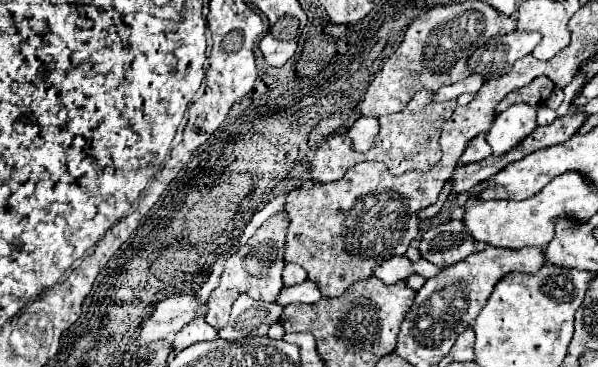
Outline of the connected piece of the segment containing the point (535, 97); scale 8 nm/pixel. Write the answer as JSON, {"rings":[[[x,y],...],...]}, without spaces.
{"rings":[[[537,76],[537,78],[535,78],[533,82],[529,82],[527,86],[517,88],[515,92],[509,92],[509,94],[499,102],[499,106],[495,108],[495,112],[499,114],[499,112],[503,112],[503,110],[507,110],[509,106],[519,104],[519,102],[537,108],[537,106],[541,106],[541,104],[551,96],[553,88],[555,88],[555,84],[553,84],[547,76]]]}

